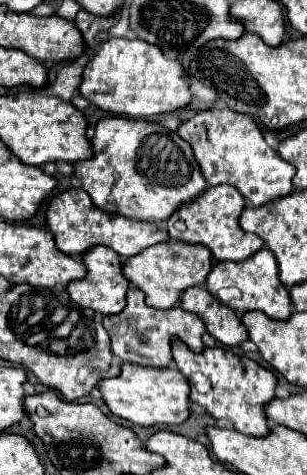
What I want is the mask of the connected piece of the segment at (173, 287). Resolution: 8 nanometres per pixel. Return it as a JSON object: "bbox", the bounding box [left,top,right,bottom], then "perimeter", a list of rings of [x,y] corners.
{"bbox":[124,240,212,310],"perimeter":[[[170,240],[168,244],[156,244],[152,248],[146,248],[140,256],[132,256],[132,260],[126,260],[124,276],[146,294],[146,302],[152,308],[168,310],[176,308],[186,288],[204,286],[206,276],[212,270],[212,262],[212,252],[208,248]]]}

